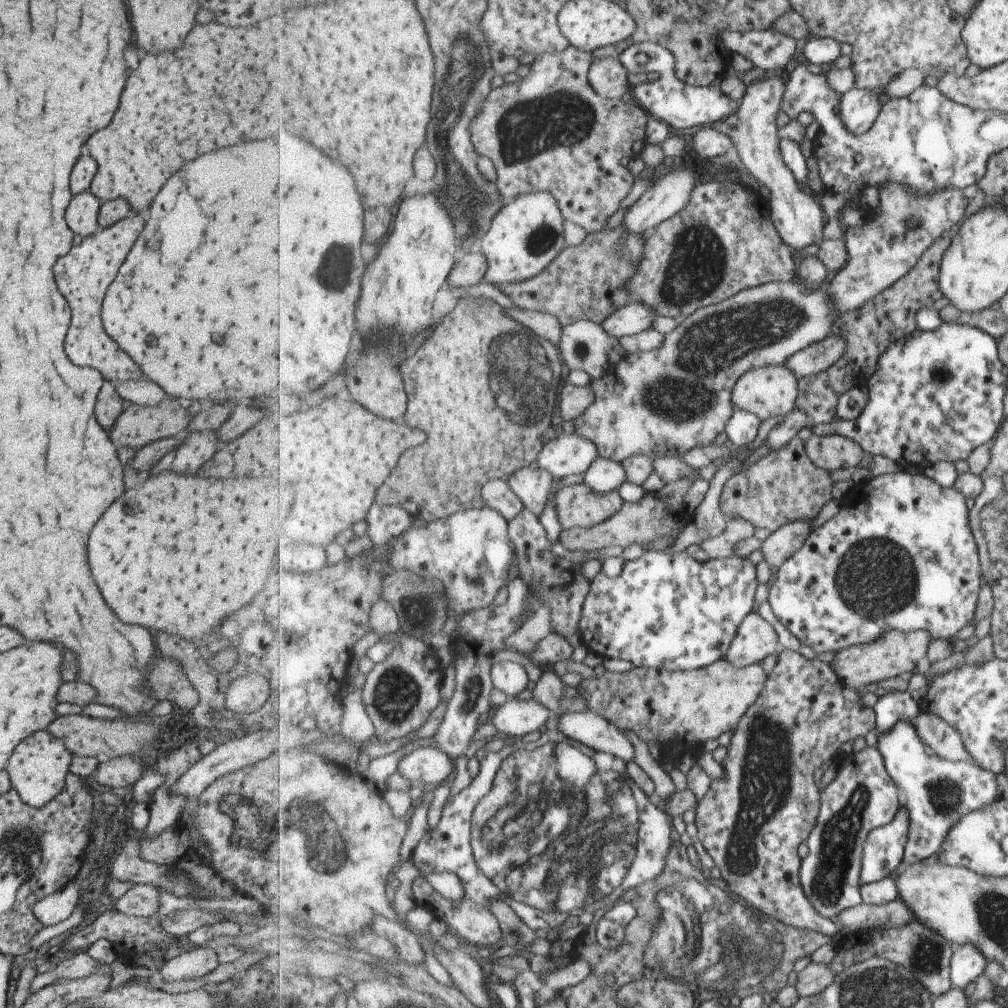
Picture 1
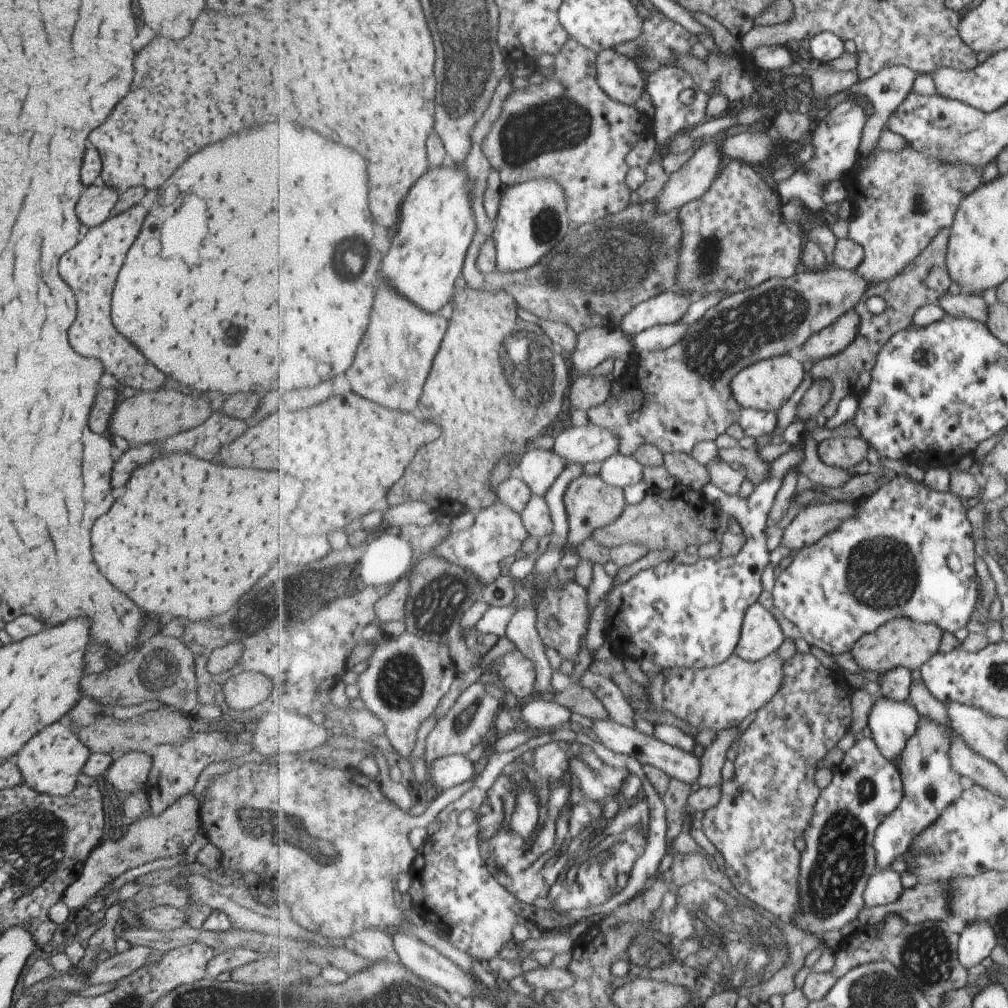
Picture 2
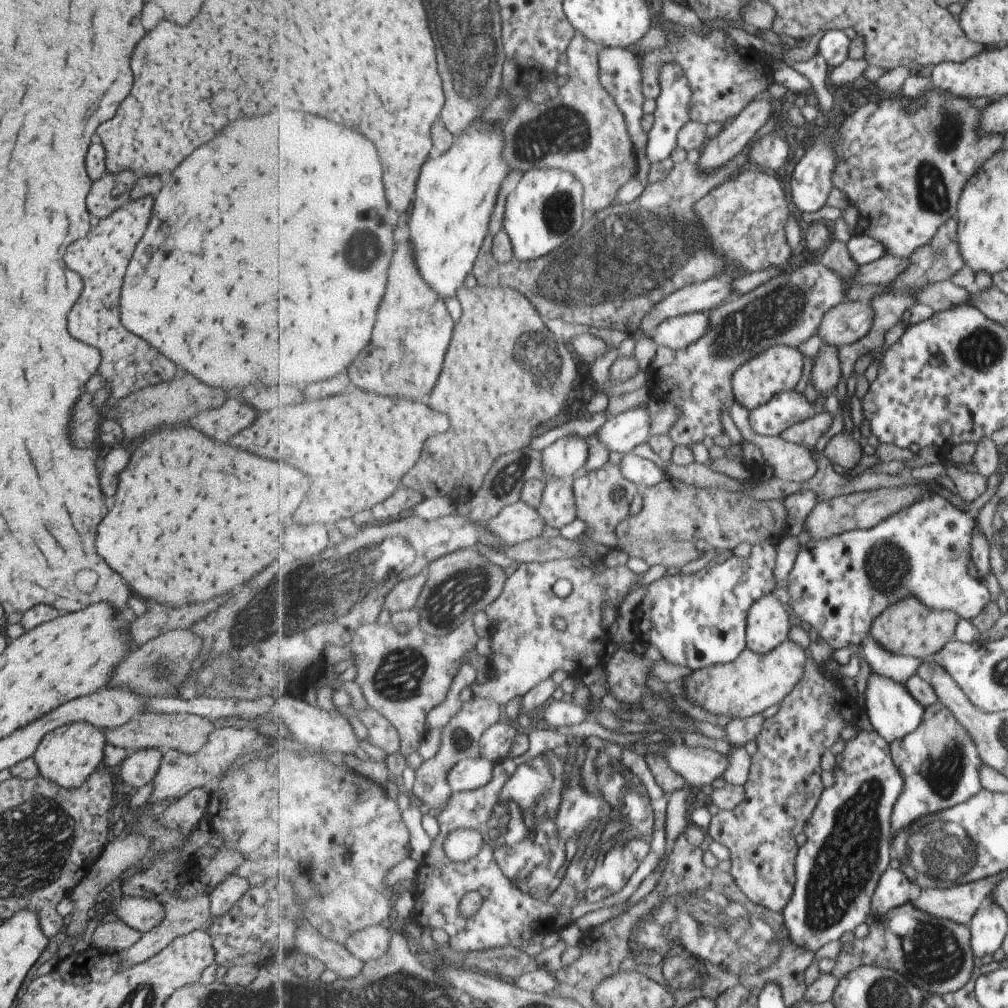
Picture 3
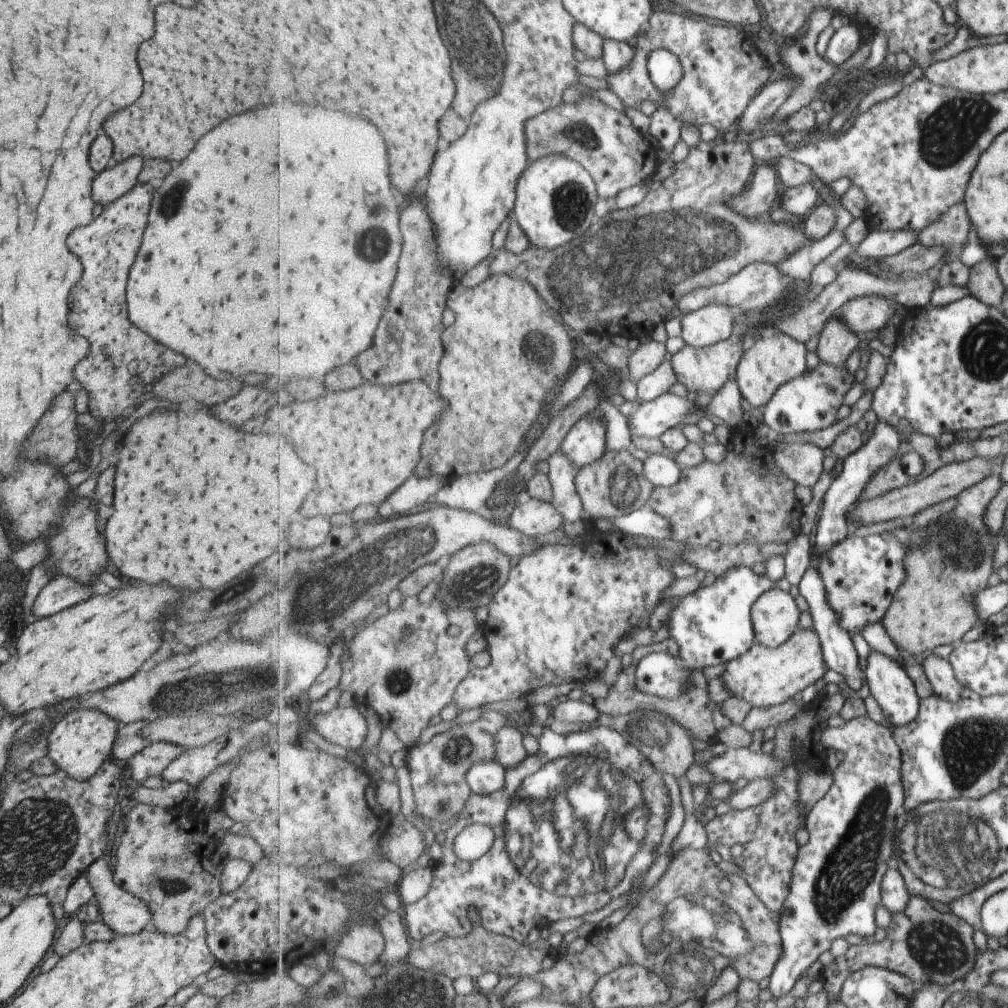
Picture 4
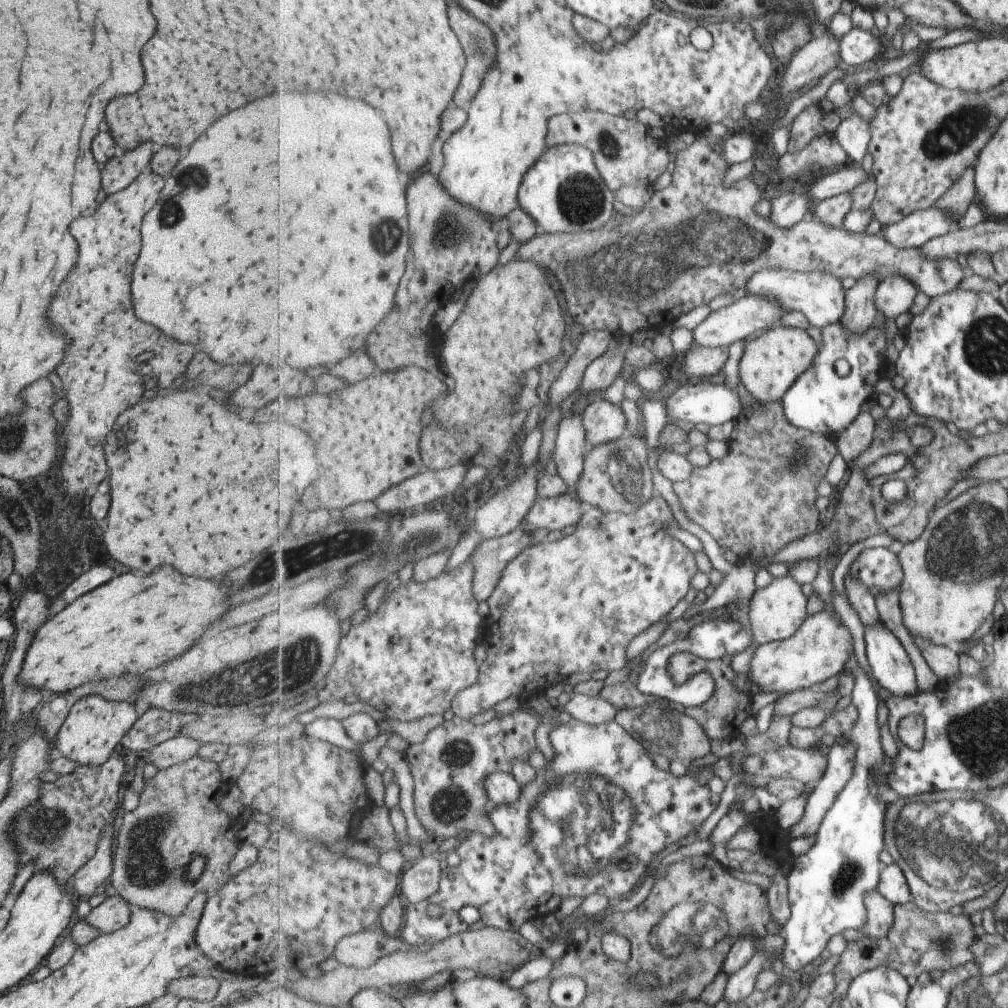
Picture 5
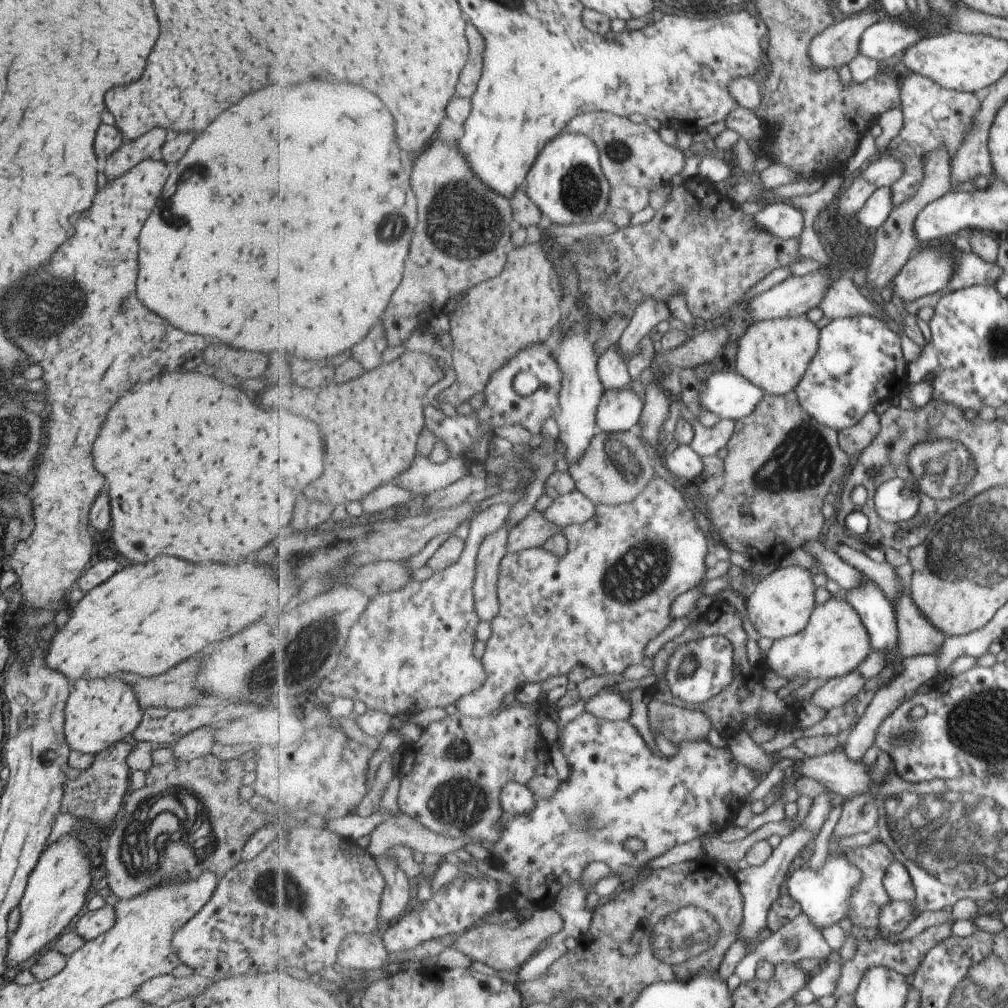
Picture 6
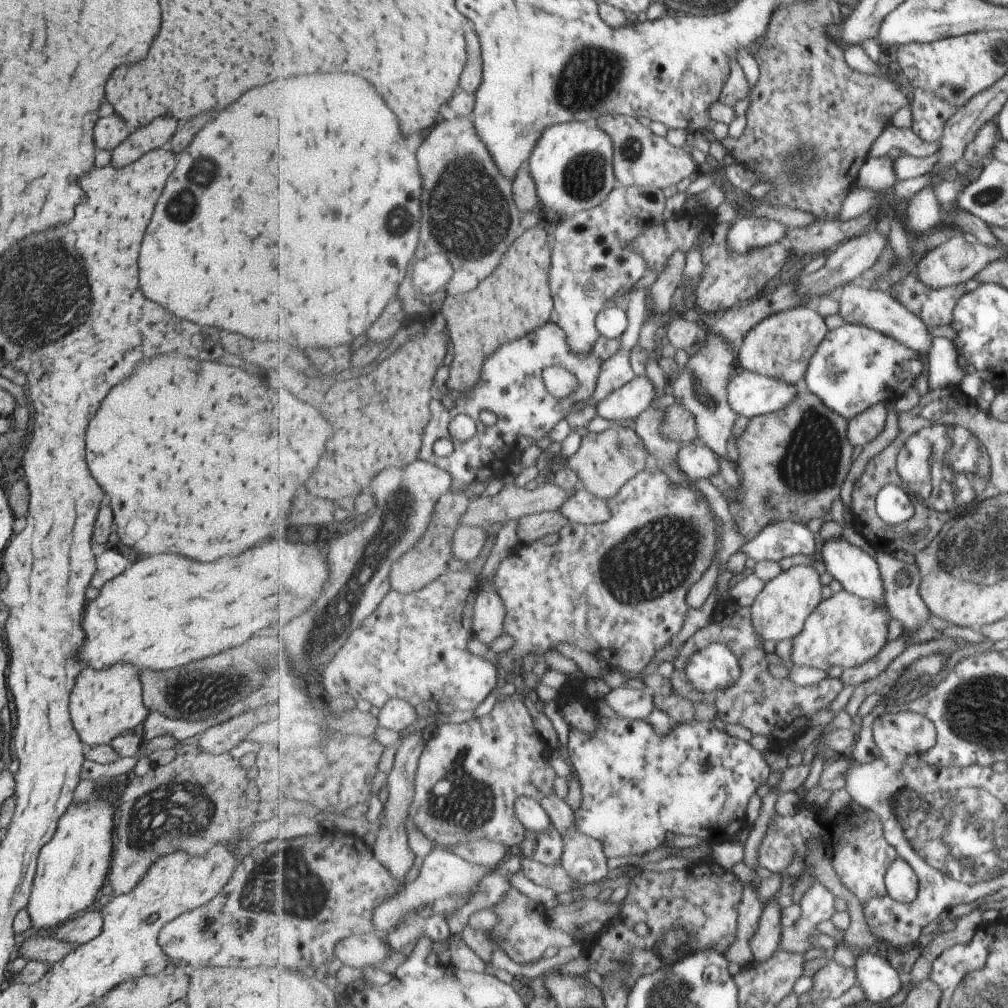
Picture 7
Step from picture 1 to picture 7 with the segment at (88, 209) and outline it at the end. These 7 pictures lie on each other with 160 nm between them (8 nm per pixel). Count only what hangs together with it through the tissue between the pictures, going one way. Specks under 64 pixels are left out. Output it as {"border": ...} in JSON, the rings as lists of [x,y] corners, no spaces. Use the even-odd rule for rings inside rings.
{"border":[[[158,116],[145,126],[136,128],[111,152],[111,166],[113,168],[127,166],[147,151],[163,146],[175,132],[175,124],[177,124],[175,118],[171,116]]]}

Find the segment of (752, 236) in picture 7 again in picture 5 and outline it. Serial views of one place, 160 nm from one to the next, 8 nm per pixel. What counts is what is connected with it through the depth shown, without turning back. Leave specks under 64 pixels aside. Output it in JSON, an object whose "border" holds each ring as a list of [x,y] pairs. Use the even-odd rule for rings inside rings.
{"border":[[[796,188],[792,193],[781,194],[779,198],[771,200],[772,213],[769,220],[782,229],[790,229],[791,227],[794,227],[798,222],[801,222],[809,212],[809,210],[807,210],[807,208],[809,208],[808,200],[809,199],[805,198],[805,196],[801,196],[798,192],[798,188]]]}

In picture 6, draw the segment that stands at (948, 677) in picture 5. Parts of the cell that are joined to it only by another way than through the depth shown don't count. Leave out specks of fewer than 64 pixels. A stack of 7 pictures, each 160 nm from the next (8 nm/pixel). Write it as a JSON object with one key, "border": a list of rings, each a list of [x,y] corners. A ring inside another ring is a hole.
{"border":[[[911,563],[895,568],[901,579],[904,591],[896,600],[898,613],[898,654],[903,657],[933,654],[939,650],[944,634],[917,606],[912,597],[914,568]]]}

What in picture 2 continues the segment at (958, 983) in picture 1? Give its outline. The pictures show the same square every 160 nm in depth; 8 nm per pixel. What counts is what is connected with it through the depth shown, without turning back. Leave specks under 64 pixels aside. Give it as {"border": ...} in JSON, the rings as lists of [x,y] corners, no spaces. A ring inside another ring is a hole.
{"border":[[[974,920],[964,926],[958,940],[958,960],[968,970],[979,964],[997,944],[994,930],[988,921]]]}

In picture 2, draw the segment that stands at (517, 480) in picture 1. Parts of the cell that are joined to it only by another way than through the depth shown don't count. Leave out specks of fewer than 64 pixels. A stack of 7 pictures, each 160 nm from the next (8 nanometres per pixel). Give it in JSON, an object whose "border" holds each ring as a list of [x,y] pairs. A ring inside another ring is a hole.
{"border":[[[553,448],[534,449],[523,457],[519,476],[531,487],[533,496],[546,496],[567,463],[568,460]]]}

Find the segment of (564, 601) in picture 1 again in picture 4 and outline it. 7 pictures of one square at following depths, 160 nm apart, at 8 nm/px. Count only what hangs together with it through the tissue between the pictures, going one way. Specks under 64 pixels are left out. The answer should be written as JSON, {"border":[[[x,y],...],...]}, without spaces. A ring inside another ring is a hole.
{"border":[[[565,451],[554,452],[548,460],[554,488],[552,503],[563,513],[564,521],[575,522],[583,514],[584,504],[577,485],[578,468]]]}

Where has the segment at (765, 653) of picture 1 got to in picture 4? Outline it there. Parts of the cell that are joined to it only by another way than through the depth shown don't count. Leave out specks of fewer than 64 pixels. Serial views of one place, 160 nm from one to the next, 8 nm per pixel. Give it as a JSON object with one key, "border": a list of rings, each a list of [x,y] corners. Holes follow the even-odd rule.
{"border":[[[779,586],[764,592],[752,608],[756,642],[777,648],[800,628],[802,611],[795,598]]]}

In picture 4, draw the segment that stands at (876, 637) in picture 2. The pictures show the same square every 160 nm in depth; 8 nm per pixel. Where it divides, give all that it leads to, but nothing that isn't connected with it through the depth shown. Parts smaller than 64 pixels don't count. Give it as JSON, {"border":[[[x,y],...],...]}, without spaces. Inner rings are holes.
{"border":[[[991,473],[983,480],[962,490],[955,497],[955,506],[948,513],[946,525],[937,523],[931,527],[926,543],[920,547],[913,547],[906,554],[906,580],[899,587],[890,610],[882,620],[899,648],[907,649],[916,657],[923,656],[943,644],[954,645],[963,640],[963,636],[967,636],[967,632],[971,632],[971,628],[975,628],[975,624],[979,624],[979,620],[982,620],[979,613],[976,613],[972,601],[975,593],[991,584],[991,576],[995,576],[995,552],[999,552],[999,540],[990,535],[990,530],[982,518],[986,506],[1000,489],[1000,485],[999,476]]]}

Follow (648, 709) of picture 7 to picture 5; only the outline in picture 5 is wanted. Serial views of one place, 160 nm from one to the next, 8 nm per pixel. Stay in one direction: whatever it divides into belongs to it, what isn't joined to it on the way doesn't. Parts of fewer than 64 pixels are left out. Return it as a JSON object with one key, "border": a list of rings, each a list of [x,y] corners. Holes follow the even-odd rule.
{"border":[[[574,694],[563,708],[572,718],[592,725],[614,721],[617,716],[615,705],[610,700],[599,696]]]}

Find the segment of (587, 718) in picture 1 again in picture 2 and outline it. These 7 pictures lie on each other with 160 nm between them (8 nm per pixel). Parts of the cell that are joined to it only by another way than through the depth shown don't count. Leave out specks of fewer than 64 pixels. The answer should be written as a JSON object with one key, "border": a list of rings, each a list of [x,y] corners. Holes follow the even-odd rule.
{"border":[[[611,719],[604,721],[593,721],[591,727],[593,734],[607,748],[610,748],[616,753],[623,753],[637,757],[643,765],[650,764],[664,770],[673,779],[682,780],[684,783],[695,784],[698,782],[702,773],[702,758],[695,756],[693,751],[686,752],[683,748],[677,748],[658,740],[653,736],[647,736],[638,729],[628,727]]]}

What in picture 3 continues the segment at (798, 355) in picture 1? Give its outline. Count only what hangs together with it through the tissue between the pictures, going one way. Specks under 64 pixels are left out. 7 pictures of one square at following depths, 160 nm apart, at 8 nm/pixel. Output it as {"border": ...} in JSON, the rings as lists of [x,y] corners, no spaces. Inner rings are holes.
{"border":[[[845,301],[827,312],[818,334],[829,346],[853,344],[864,338],[875,322],[875,312],[870,302]]]}

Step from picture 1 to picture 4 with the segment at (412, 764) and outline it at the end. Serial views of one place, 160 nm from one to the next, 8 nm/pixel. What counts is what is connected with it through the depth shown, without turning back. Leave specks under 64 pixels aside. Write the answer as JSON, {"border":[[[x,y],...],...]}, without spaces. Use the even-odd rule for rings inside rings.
{"border":[[[498,761],[475,763],[468,772],[468,783],[473,792],[490,795],[506,785],[506,768]]]}

